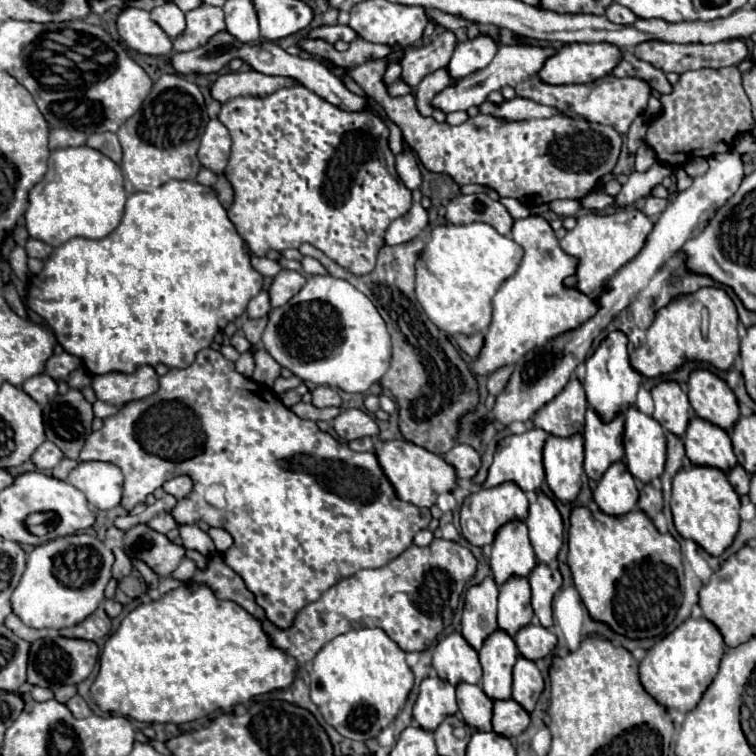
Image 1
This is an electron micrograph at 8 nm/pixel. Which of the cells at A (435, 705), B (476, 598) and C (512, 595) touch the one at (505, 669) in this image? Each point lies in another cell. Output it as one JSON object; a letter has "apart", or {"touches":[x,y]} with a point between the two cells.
{"A":"apart","B":{"touches":[486,638]},"C":{"touches":[506,632]}}

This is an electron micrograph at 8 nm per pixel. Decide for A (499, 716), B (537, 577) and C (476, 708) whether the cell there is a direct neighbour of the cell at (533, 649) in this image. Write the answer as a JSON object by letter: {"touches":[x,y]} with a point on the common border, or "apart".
{"A":"apart","B":{"touches":[542,626]},"C":"apart"}

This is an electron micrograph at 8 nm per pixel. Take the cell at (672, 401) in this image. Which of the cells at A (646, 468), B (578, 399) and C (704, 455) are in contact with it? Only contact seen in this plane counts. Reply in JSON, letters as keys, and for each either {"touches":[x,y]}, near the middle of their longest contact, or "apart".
{"A":{"touches":[659,423]},"B":"apart","C":{"touches":[687,426]}}

